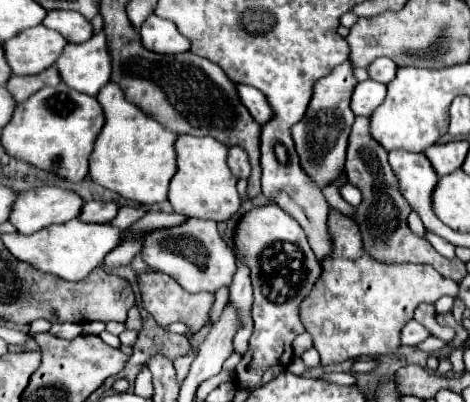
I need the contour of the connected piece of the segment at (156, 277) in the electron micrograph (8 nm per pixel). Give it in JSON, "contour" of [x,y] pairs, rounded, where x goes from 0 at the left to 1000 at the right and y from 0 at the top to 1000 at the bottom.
{"contour":[[[298,679],[294,714],[302,729],[302,764],[332,794],[336,808],[362,808],[370,799],[383,799],[400,808],[396,833],[409,838],[447,803],[447,764],[455,754],[451,729],[396,729],[370,694],[353,689],[349,679]]]}

